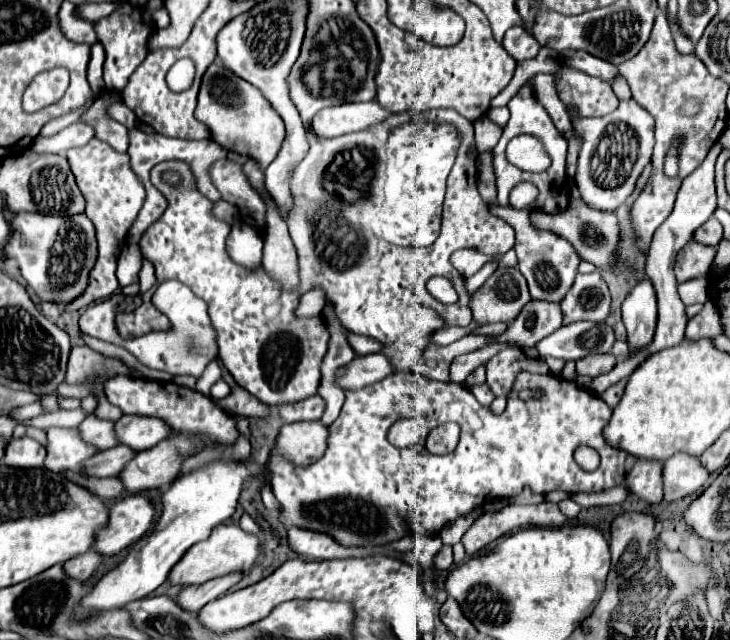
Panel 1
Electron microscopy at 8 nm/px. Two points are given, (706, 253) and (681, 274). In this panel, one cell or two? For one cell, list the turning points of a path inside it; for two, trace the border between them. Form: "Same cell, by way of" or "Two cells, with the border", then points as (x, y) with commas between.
Same cell, by way of (691, 260), (682, 274)

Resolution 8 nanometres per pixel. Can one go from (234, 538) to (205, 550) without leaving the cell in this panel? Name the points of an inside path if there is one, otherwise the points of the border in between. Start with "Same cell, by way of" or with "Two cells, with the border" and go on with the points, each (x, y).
Same cell, by way of (220, 540)

